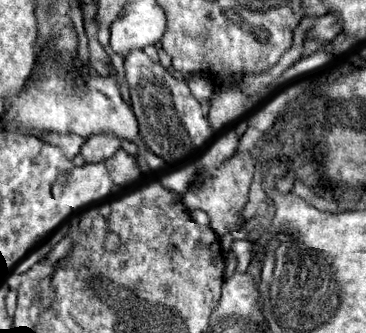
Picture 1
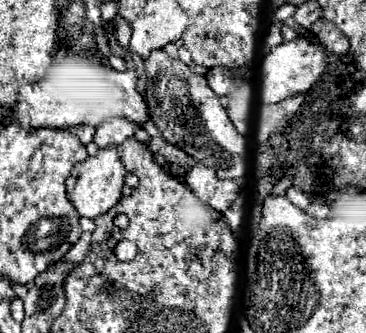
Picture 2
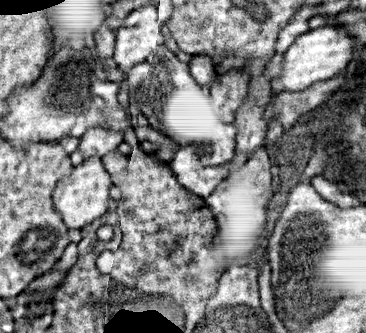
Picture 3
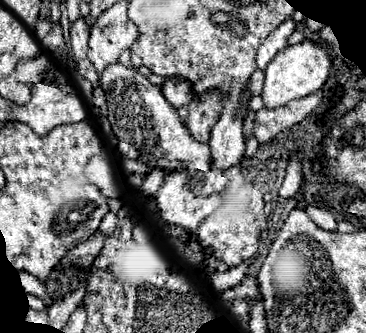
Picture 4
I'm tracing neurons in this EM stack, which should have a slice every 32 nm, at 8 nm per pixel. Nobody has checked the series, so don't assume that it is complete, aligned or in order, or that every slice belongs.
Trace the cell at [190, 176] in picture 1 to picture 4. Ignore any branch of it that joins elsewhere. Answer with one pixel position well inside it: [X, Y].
[179, 209]

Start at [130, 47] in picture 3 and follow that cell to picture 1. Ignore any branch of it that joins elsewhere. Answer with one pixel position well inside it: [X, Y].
[143, 22]

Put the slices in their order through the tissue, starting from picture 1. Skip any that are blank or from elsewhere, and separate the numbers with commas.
1, 2, 3, 4

